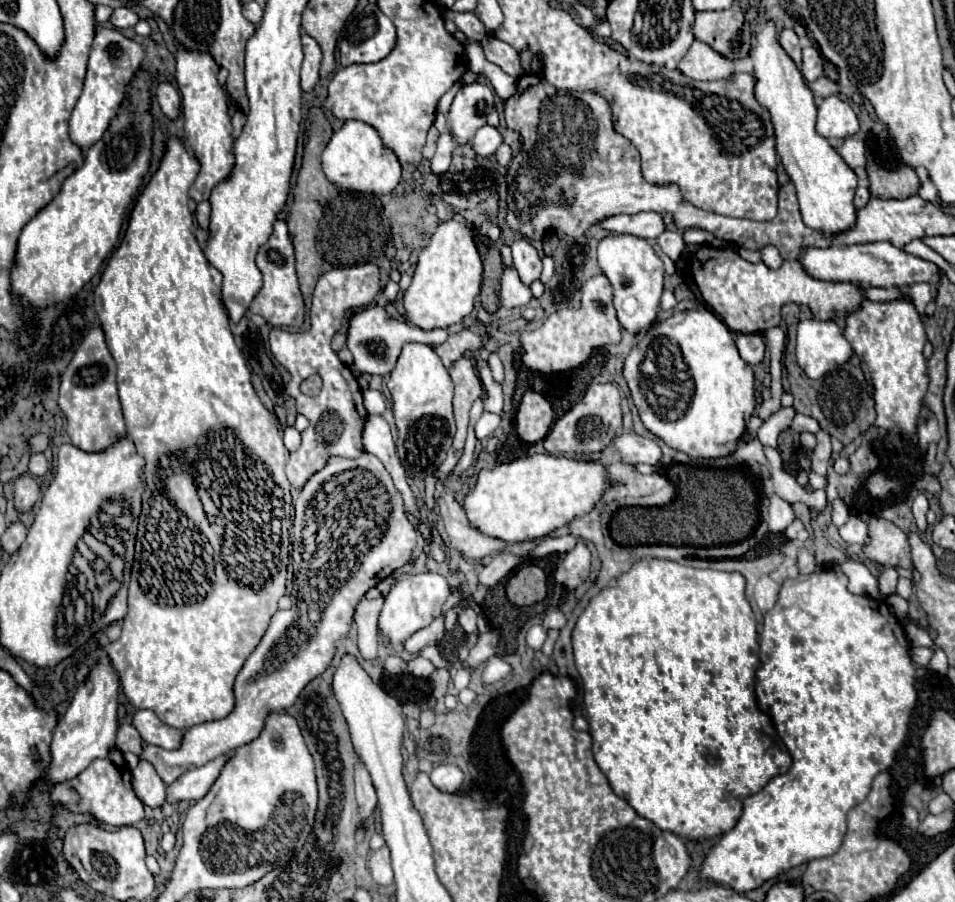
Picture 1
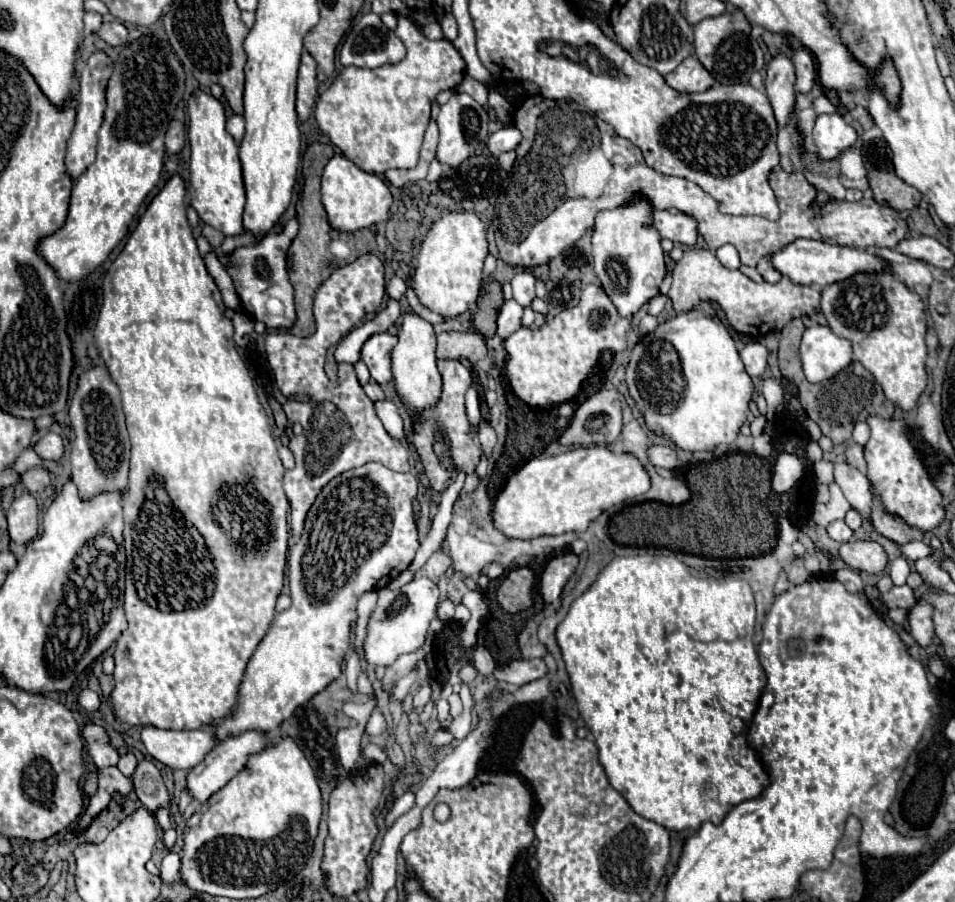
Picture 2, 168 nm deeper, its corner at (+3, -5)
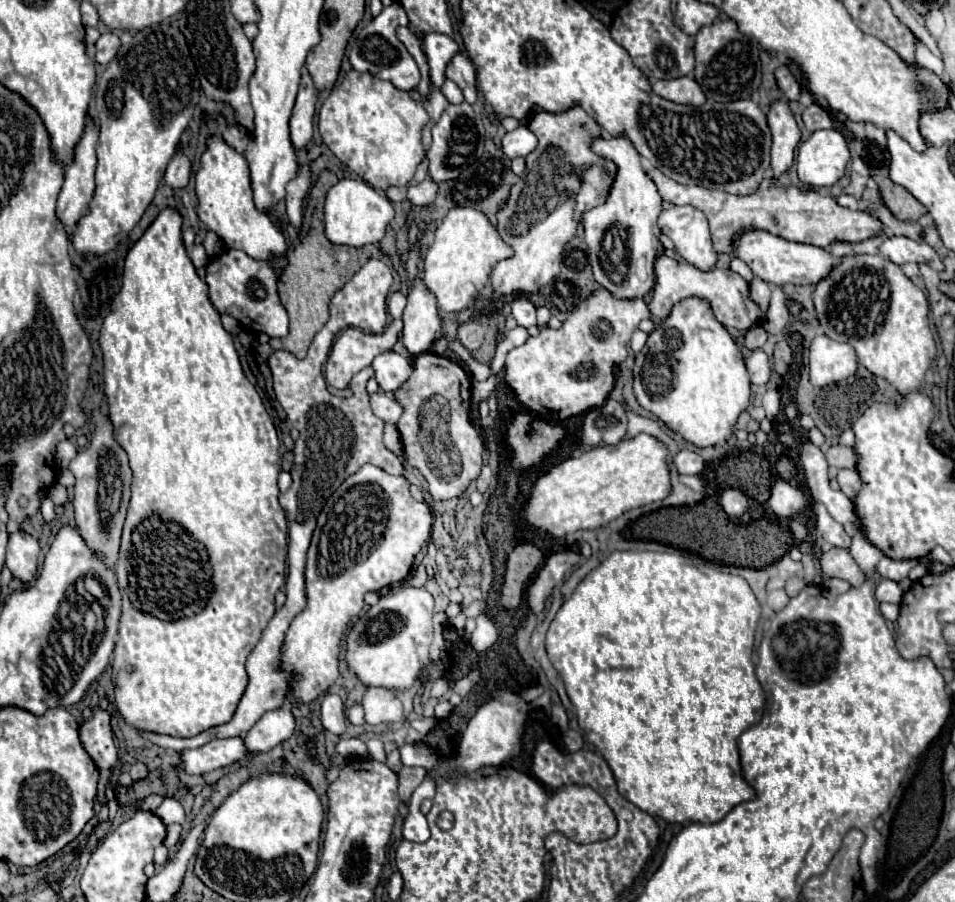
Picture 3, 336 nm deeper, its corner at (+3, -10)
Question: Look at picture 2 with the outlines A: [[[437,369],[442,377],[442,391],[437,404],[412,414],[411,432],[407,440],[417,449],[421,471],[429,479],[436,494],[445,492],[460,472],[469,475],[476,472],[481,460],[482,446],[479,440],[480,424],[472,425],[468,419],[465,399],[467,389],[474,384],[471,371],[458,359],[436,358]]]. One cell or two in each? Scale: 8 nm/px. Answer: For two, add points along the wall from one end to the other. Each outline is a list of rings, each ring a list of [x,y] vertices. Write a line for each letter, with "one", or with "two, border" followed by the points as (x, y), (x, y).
A: one

